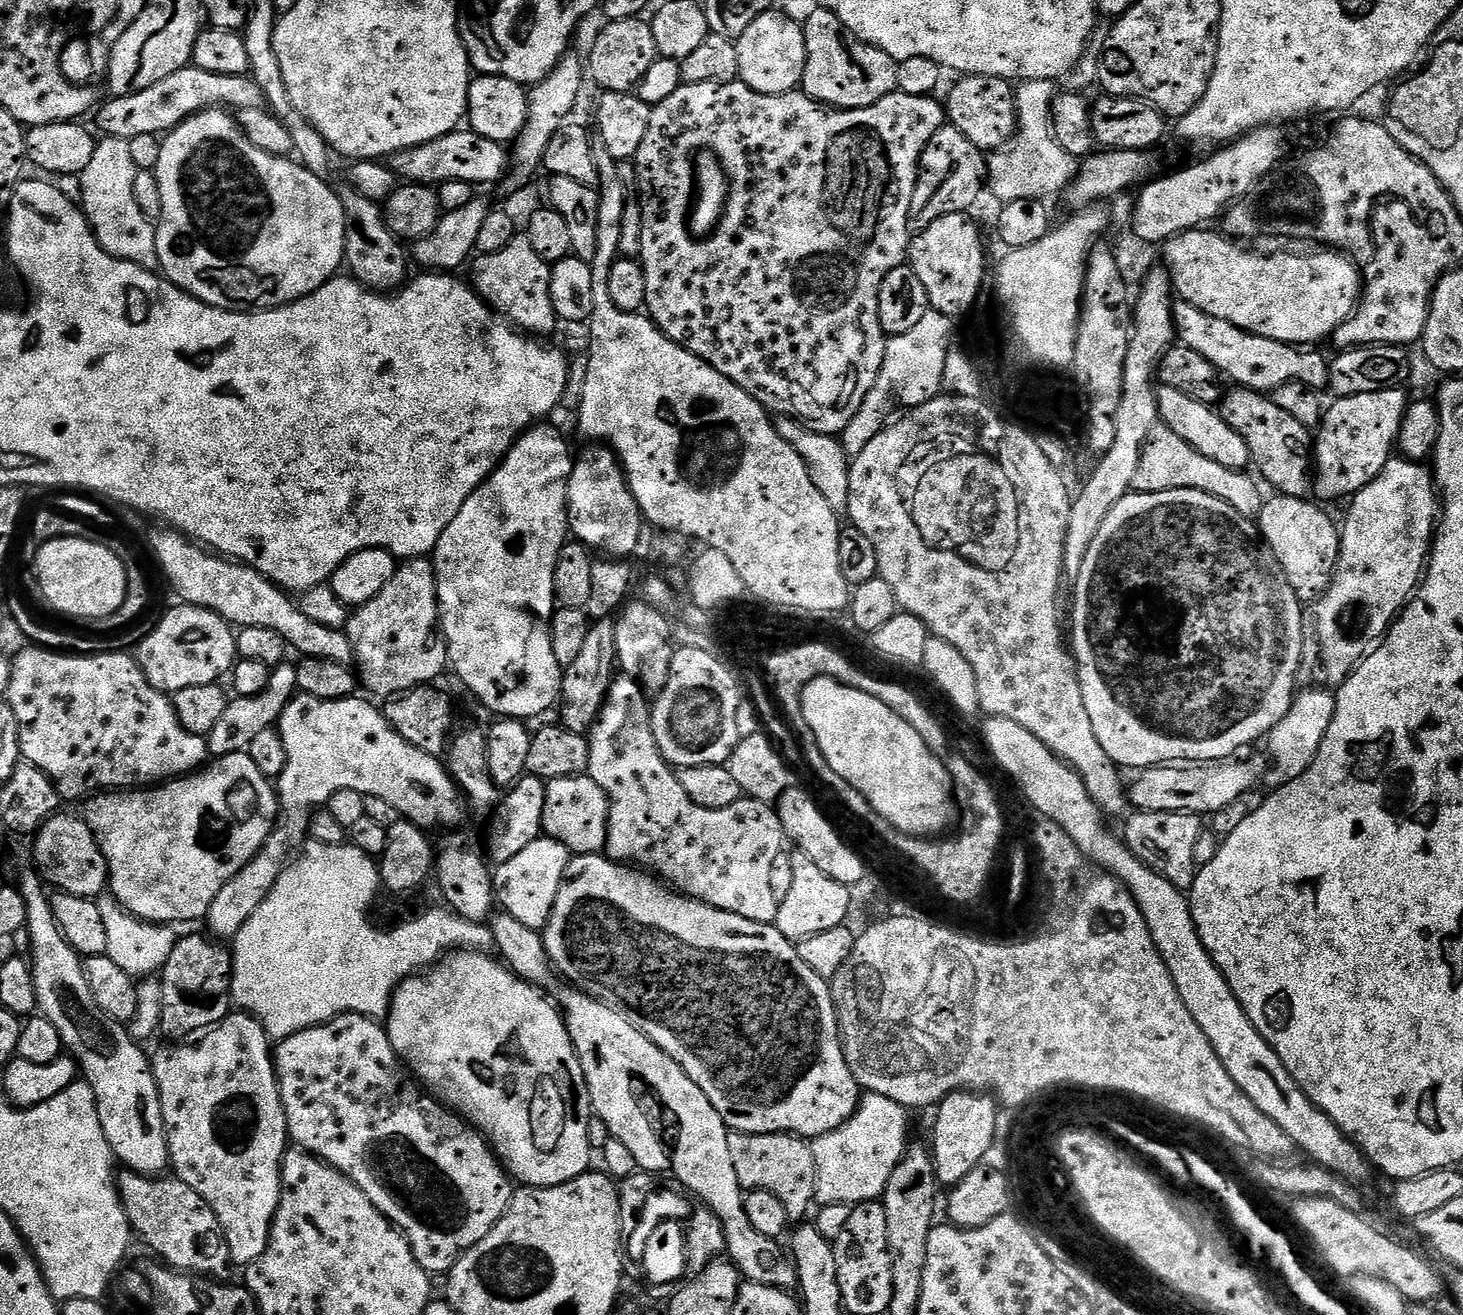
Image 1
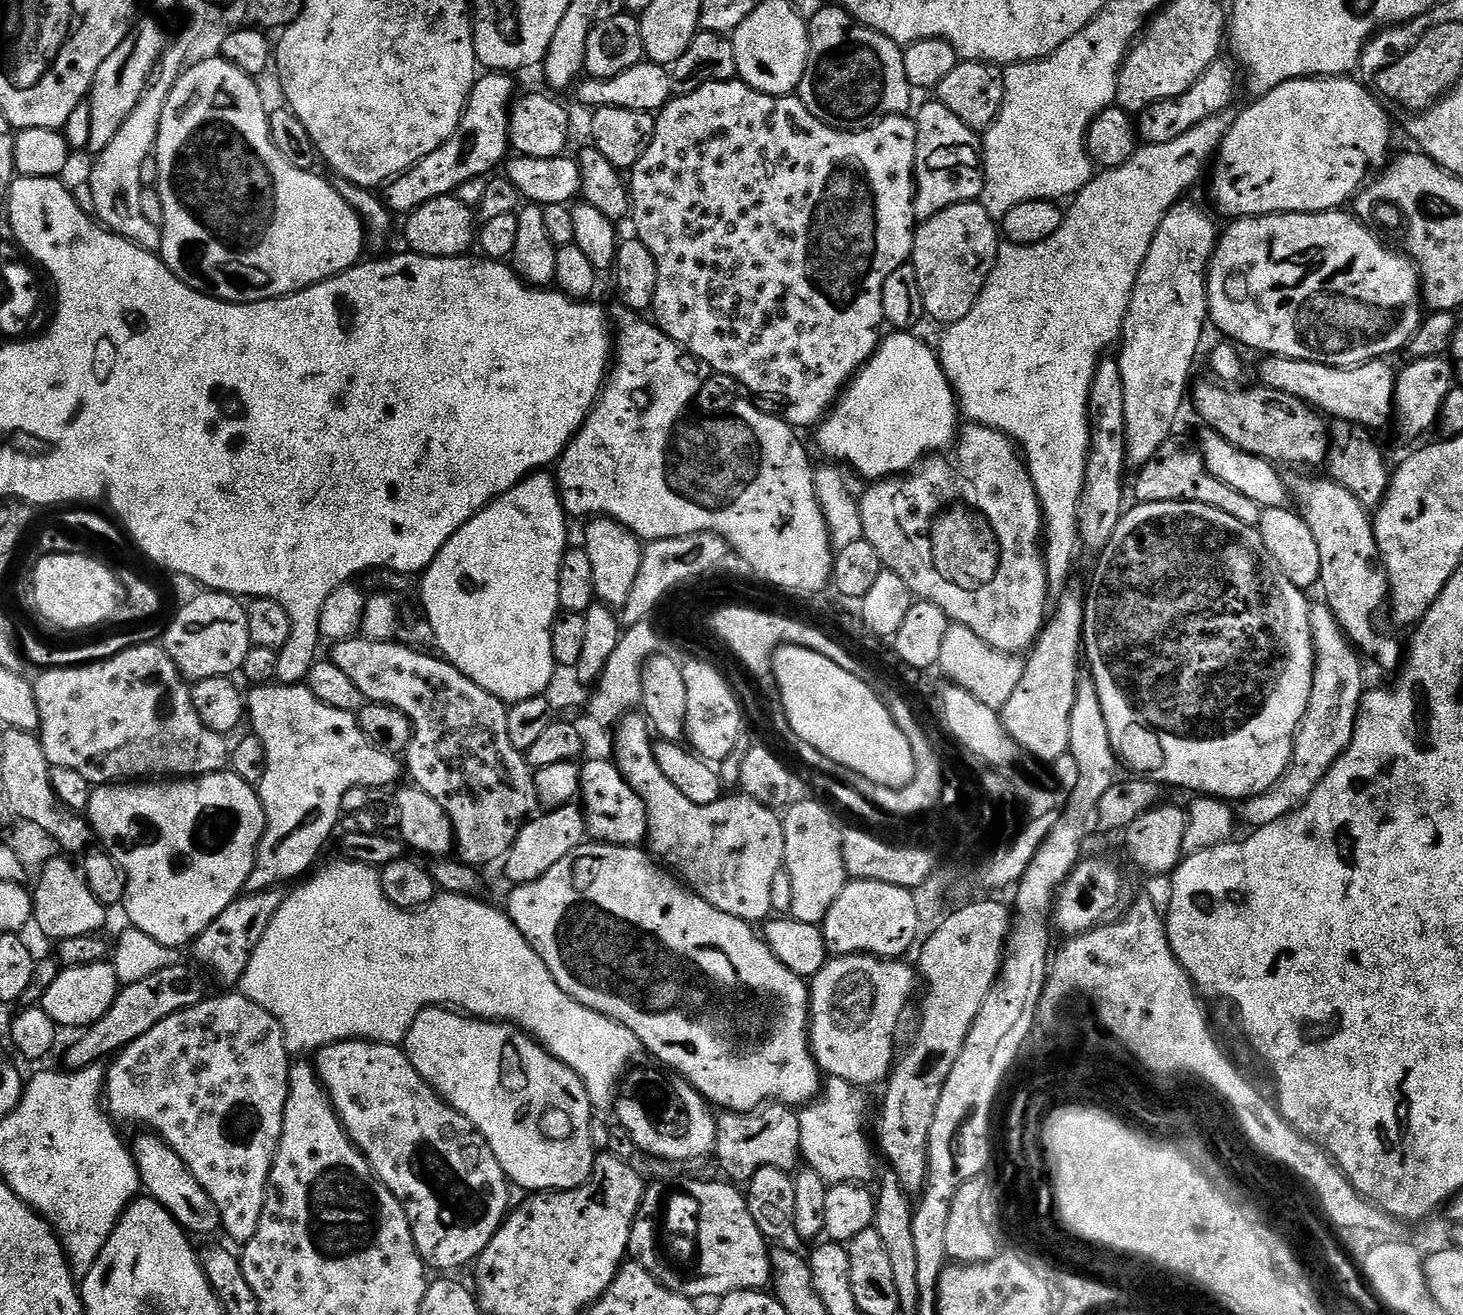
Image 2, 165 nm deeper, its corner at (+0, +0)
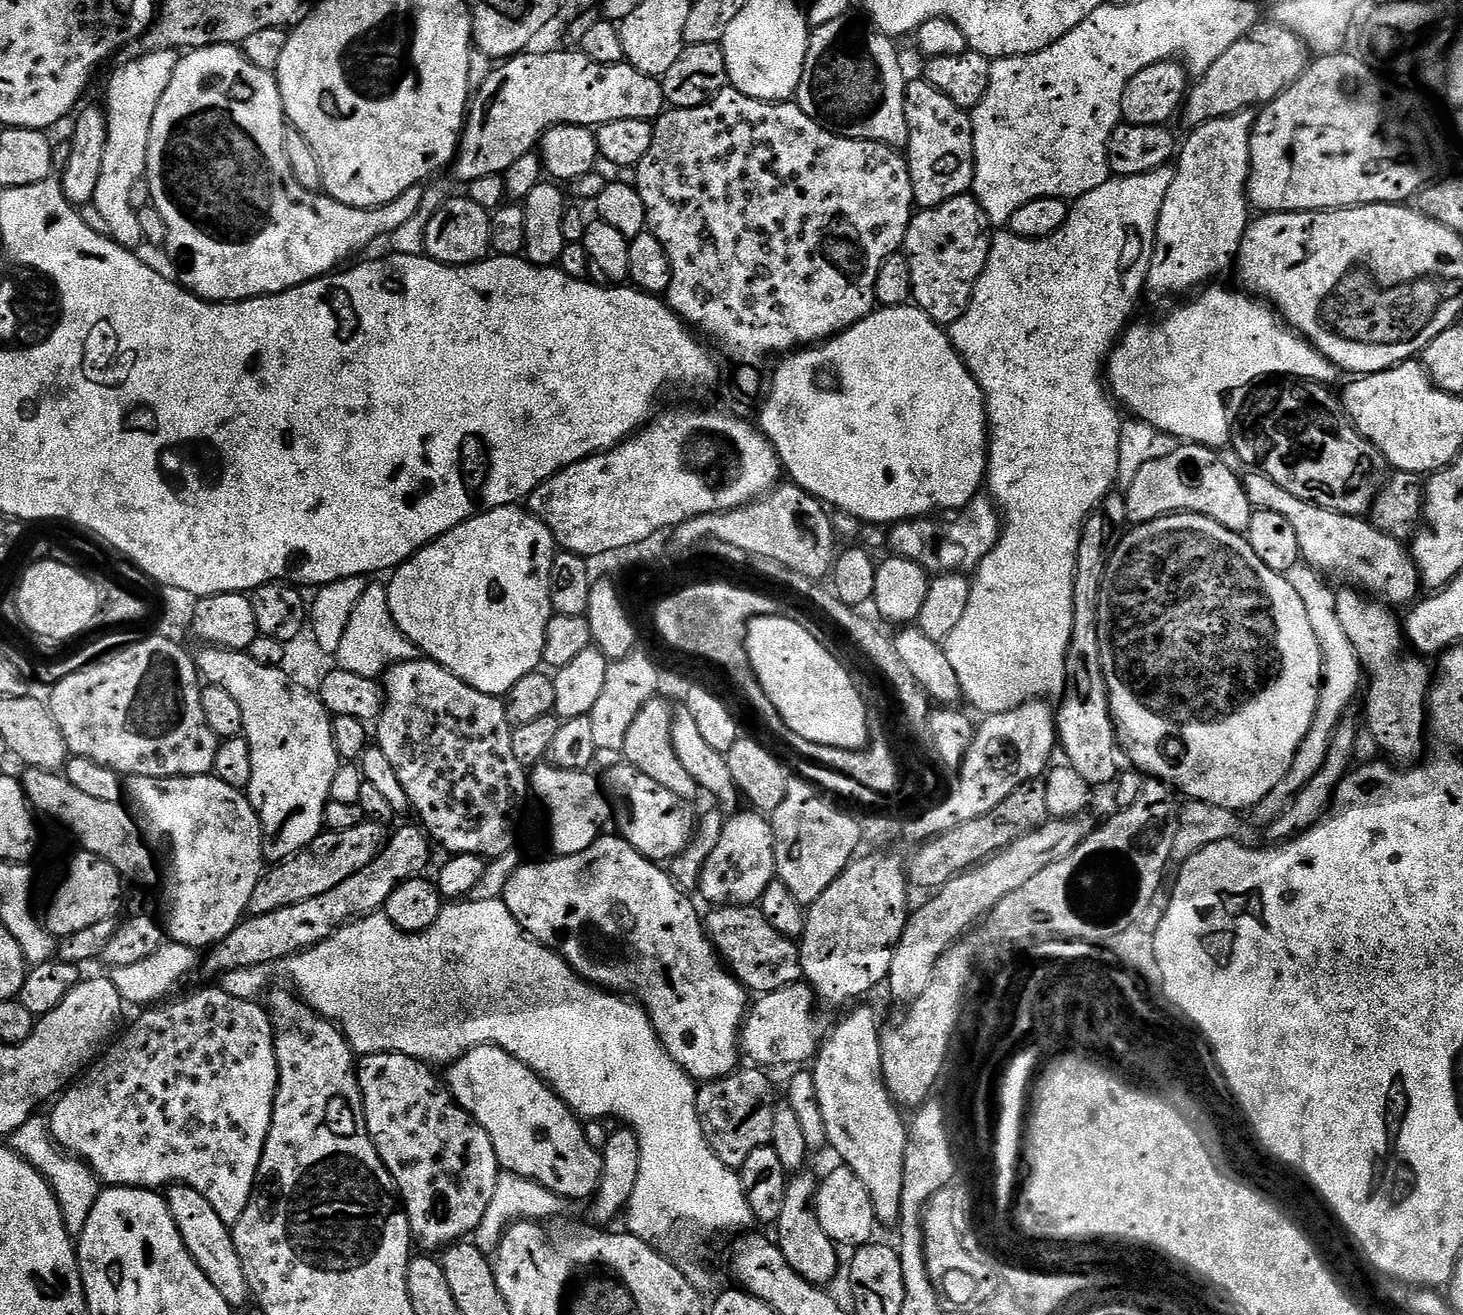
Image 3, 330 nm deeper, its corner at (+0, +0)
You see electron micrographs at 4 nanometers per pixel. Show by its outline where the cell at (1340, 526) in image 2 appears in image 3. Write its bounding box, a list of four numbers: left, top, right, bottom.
[1335,590,1433,766]

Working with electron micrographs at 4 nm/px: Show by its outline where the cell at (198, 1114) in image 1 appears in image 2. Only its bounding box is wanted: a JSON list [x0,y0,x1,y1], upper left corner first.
[103,990,290,1242]

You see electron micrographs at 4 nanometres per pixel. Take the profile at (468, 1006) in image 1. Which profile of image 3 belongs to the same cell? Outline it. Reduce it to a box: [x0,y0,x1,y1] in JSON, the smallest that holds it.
[446,1044,604,1202]

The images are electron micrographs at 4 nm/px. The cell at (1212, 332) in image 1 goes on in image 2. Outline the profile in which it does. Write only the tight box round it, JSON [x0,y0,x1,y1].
[1259,355,1396,430]

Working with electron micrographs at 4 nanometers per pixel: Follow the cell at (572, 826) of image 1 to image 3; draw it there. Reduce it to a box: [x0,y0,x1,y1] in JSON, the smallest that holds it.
[603,762,698,862]

